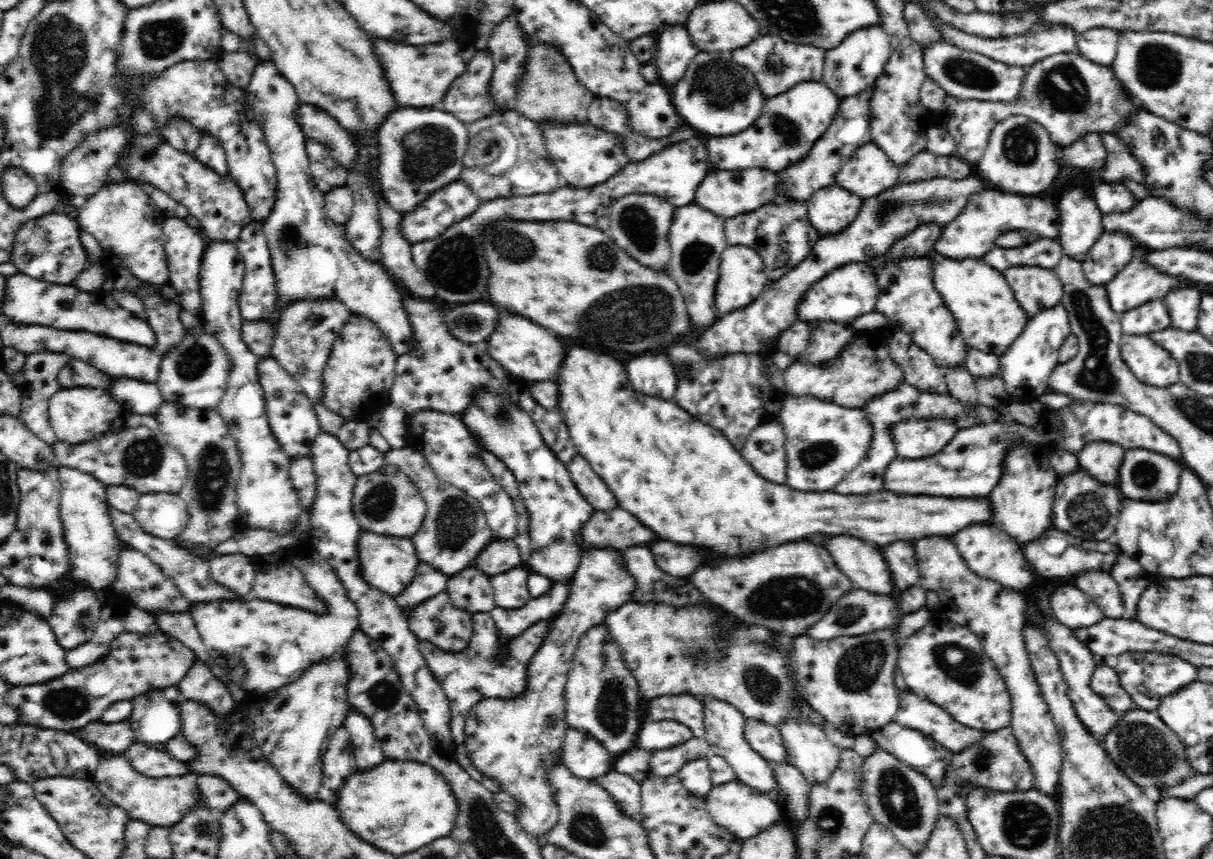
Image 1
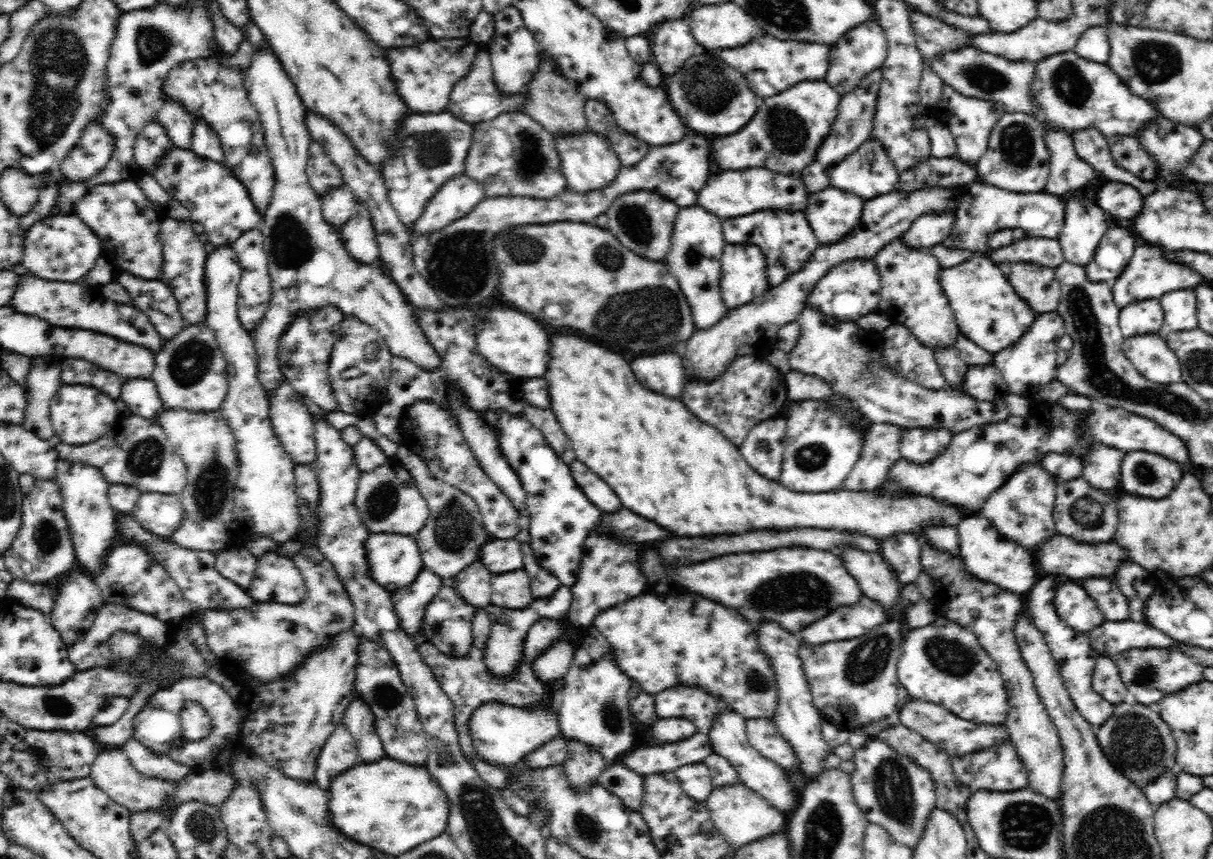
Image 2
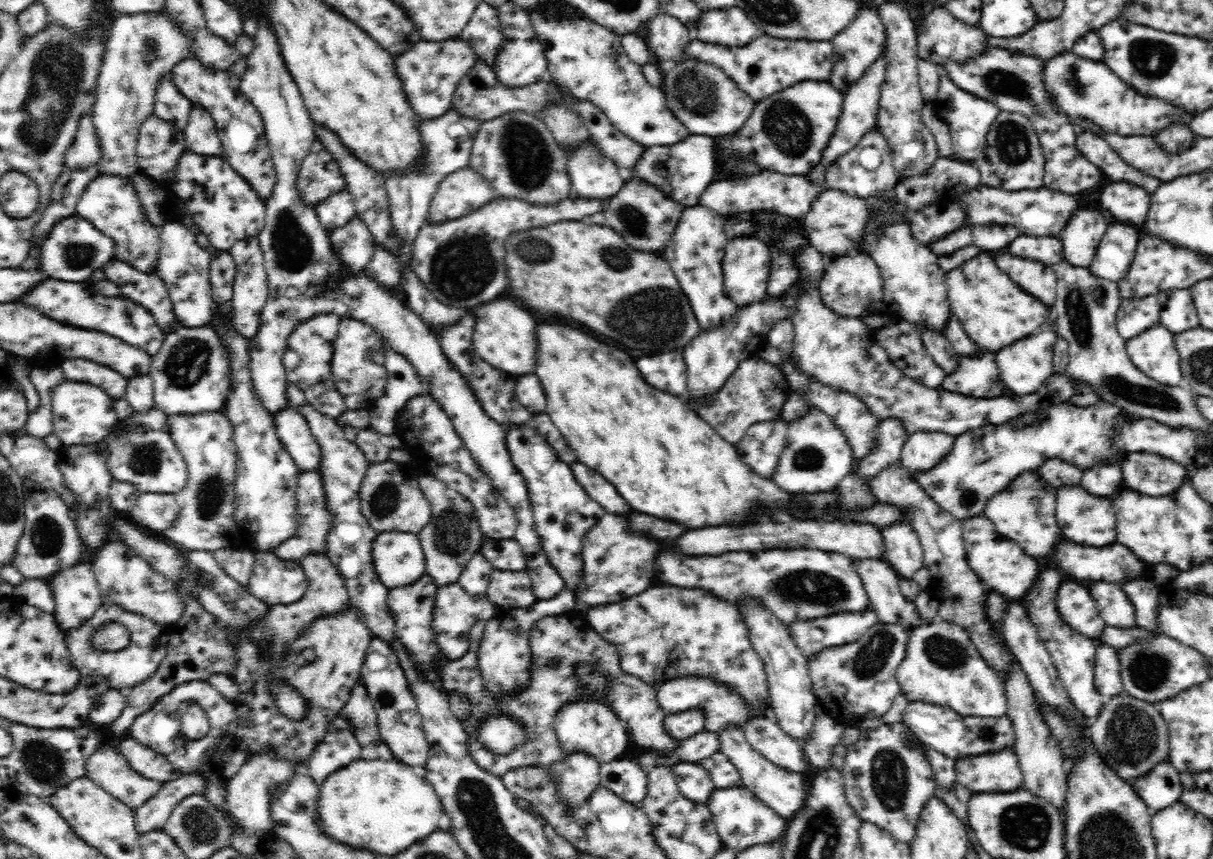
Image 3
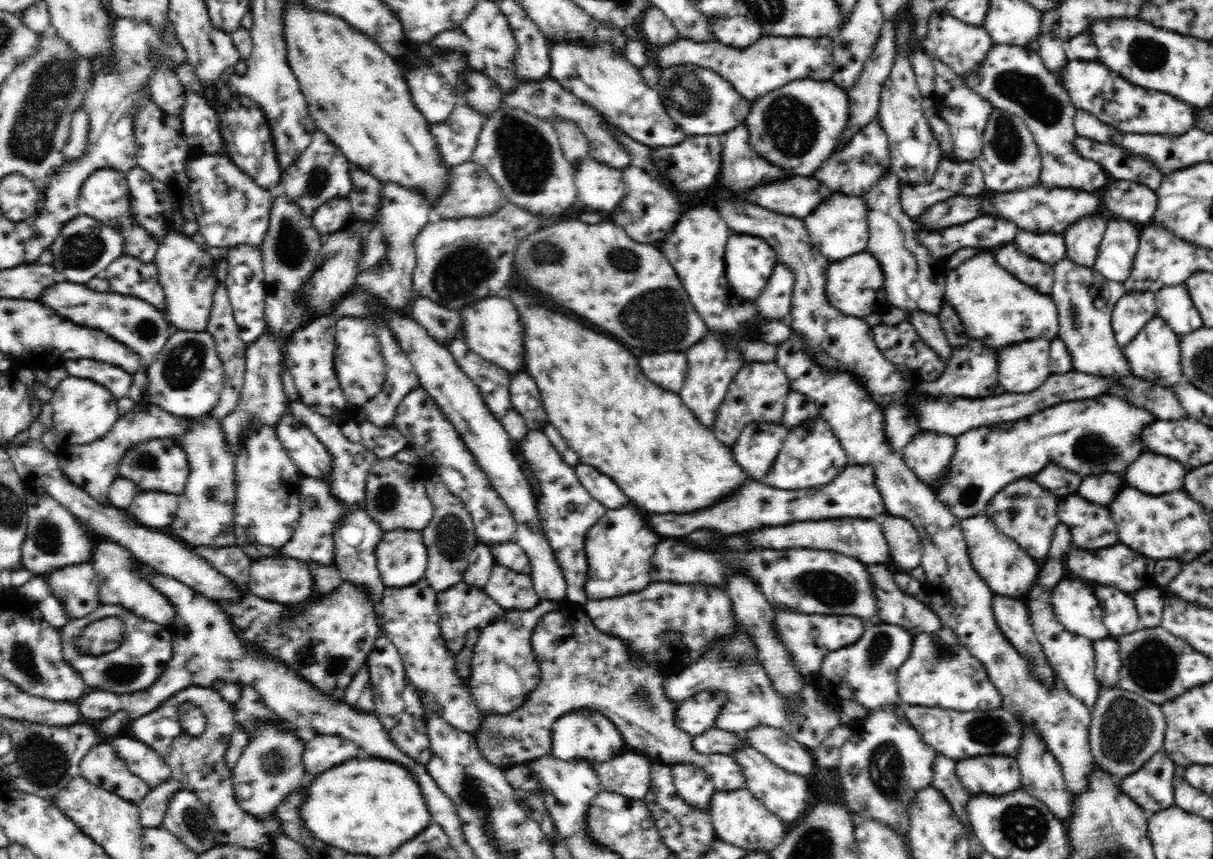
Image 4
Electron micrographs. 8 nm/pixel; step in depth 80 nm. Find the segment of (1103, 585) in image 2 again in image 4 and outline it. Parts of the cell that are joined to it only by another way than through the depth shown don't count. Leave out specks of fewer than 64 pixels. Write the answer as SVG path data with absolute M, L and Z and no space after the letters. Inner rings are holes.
M1102 585L1093 590L1102 609L1103 623L1111 636L1121 637L1137 630L1138 611L1130 594Z

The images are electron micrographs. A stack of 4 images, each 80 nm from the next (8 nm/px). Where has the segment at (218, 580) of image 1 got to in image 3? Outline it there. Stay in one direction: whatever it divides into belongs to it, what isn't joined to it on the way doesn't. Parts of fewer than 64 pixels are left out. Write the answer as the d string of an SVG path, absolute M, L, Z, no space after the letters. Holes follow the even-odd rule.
M233 545L228 549L213 551L214 558L222 571L235 582L246 588L252 578L252 569L255 565L255 552L249 548Z

